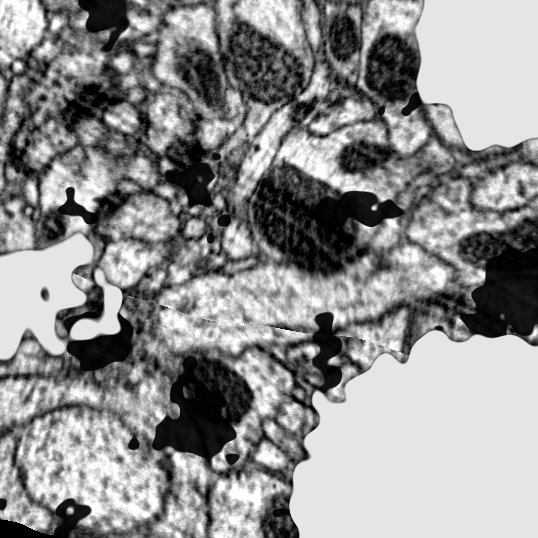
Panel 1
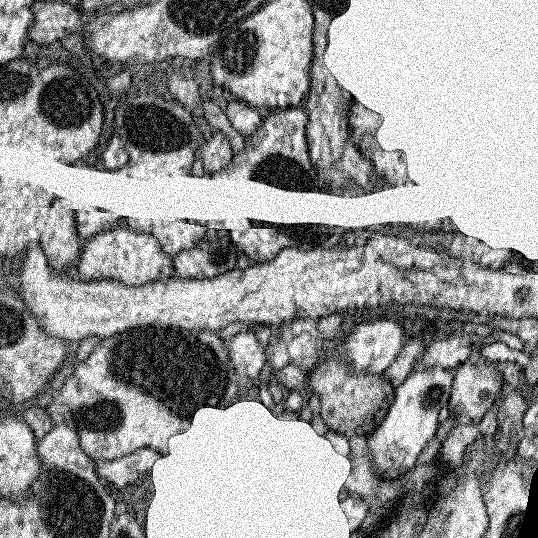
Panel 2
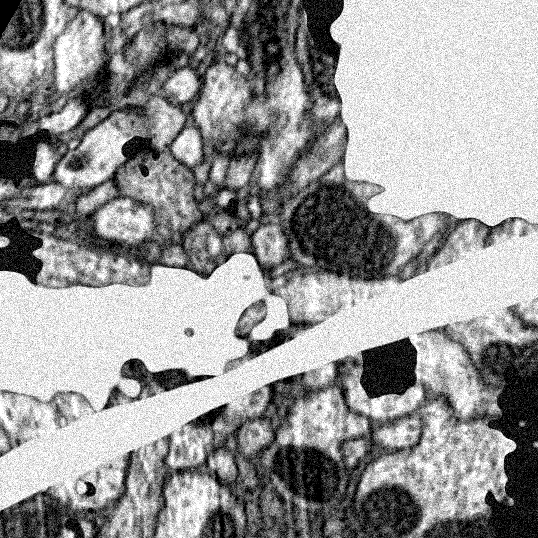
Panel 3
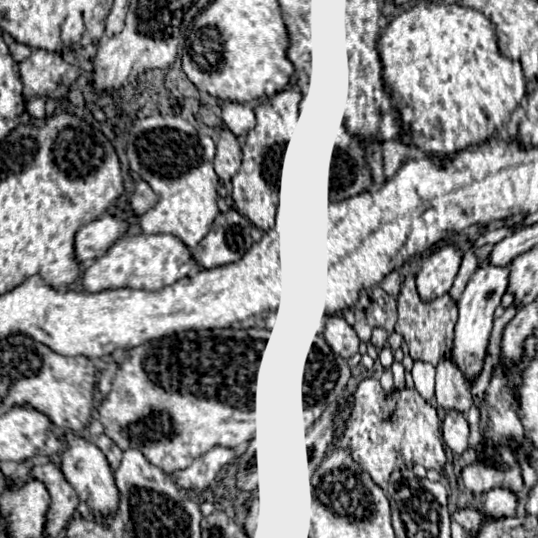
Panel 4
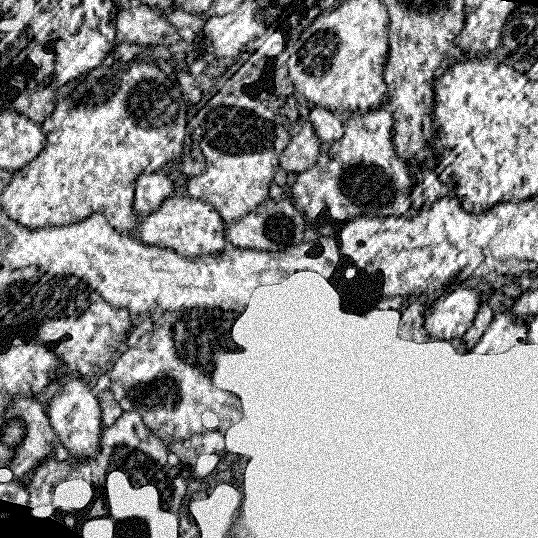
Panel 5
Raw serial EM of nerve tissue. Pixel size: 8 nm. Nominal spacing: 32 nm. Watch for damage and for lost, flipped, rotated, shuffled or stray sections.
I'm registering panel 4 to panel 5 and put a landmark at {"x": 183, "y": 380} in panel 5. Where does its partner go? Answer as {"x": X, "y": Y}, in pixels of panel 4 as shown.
{"x": 170, "y": 410}

